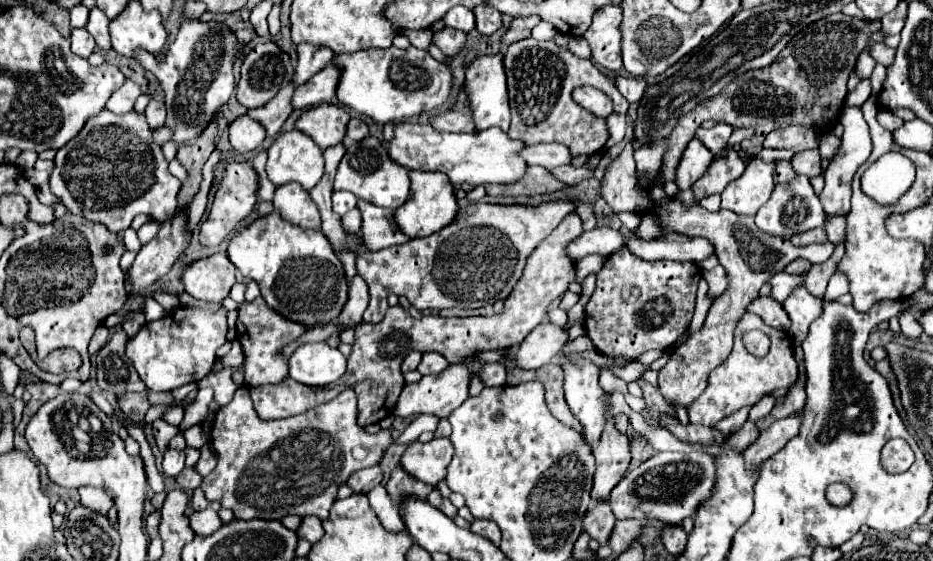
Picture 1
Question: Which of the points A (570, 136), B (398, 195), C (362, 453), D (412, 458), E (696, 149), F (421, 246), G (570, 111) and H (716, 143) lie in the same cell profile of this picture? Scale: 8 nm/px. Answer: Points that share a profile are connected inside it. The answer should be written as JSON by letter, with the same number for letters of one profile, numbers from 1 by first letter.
{"A":1,"B":2,"C":3,"D":4,"E":5,"F":6,"G":1,"H":7}

